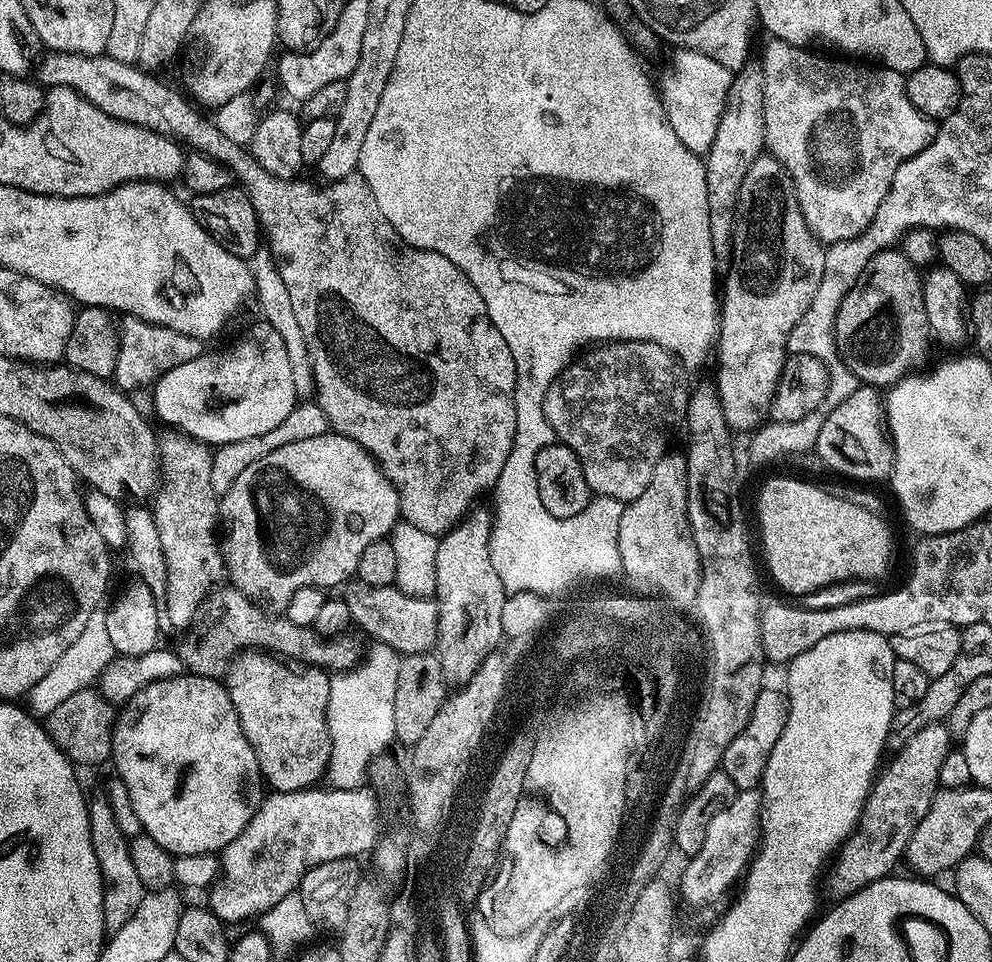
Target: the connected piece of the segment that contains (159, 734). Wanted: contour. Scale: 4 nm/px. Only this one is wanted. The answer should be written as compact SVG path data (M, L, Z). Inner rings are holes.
M191 674L175 676L169 680L154 682L142 690L138 690L138 694L131 696L128 703L119 709L116 717L116 729L112 732L111 763L116 764L115 775L126 786L130 802L138 813L143 835L148 836L154 842L158 842L158 846L162 846L176 858L186 855L202 855L207 852L213 854L223 852L224 847L230 842L234 842L234 838L246 828L262 799L260 792L262 777L258 758L254 754L254 746L250 746L250 742L246 742L246 734L242 734L242 722L238 722L234 702L230 702L227 687L220 680L211 680L205 676L193 676Z

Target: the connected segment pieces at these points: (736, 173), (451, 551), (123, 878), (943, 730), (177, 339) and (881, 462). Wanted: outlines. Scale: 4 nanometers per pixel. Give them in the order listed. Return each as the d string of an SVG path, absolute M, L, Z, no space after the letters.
M749 62L732 77L730 94L726 98L726 106L722 110L722 118L718 122L718 130L714 134L714 142L710 142L710 150L703 157L706 170L706 206L710 206L710 242L714 246L714 258L717 265L727 266L732 260L732 227L736 221L738 194L742 190L742 178L746 178L746 170L765 151L764 142L764 69L759 63Z
M476 506L468 515L439 537L436 559L436 595L440 605L438 618L438 655L445 677L453 685L466 682L468 672L477 669L502 640L502 602L506 595L502 578L490 562L492 514L486 507Z
M107 795L91 797L88 800L88 817L90 818L90 842L94 846L94 858L100 863L102 874L102 918L105 929L109 933L122 930L126 922L130 922L130 914L138 910L138 902L142 902L145 889L142 878L138 878L138 870L134 870L134 858L130 858L129 837L122 834L118 828L118 821L114 818L112 802Z
M944 722L928 724L925 728L913 731L911 735L896 760L889 759L879 773L872 794L865 801L859 823L861 830L849 837L848 843L840 849L827 873L826 888L828 884L836 898L853 896L859 888L889 875L899 860L901 863L914 830L932 808L932 801L940 788L942 762L946 762L946 754L953 751L954 737Z
M129 315L119 321L116 341L118 348L111 379L125 394L132 394L135 388L147 389L155 384L162 374L174 370L174 366L194 362L194 358L204 355L206 351L205 341L190 338L190 334L178 334L178 330L170 330L166 326L151 324Z
M857 386L846 402L830 410L830 418L822 422L814 449L815 455L820 455L821 462L830 471L856 480L852 482L887 481L892 474L892 463L896 461L892 437L888 431L885 397L868 387L872 386Z

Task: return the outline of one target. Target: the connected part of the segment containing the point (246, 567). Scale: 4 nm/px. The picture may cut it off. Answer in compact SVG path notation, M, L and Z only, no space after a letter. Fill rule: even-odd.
M339 434L290 442L290 446L274 450L274 454L258 458L258 462L246 466L234 478L234 484L223 492L219 502L218 524L222 529L227 579L231 587L245 592L256 605L268 610L287 609L294 590L302 590L302 586L331 590L351 581L358 570L362 550L370 542L391 537L392 527L401 519L398 490L394 490L374 457L358 446L358 442Z

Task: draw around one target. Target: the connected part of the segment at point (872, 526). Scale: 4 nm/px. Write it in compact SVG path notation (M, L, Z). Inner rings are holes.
M772 476L763 481L759 501L755 508L764 520L764 541L768 548L766 572L784 592L792 596L804 596L843 580L876 580L892 564L892 532L879 512L871 512L843 495L835 496L816 484L795 480L792 476Z

